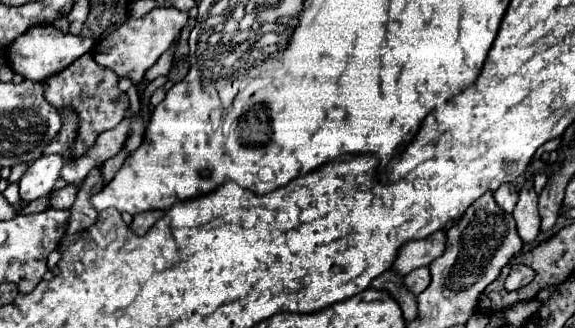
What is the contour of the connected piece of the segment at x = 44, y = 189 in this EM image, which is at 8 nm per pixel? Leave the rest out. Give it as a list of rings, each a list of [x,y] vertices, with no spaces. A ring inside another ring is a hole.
[[[42,155],[38,161],[32,161],[18,183],[20,197],[24,201],[36,201],[40,197],[46,197],[54,189],[54,183],[58,181],[64,163],[66,159],[58,155]]]

